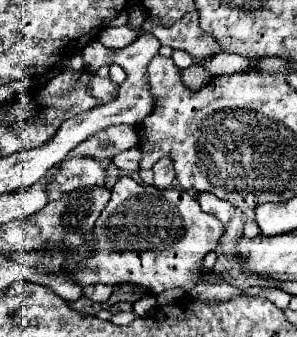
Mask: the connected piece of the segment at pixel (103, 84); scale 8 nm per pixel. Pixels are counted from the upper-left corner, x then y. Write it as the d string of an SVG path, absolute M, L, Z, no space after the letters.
M94 76L90 82L90 88L94 92L94 98L98 98L100 102L110 102L114 100L114 96L118 96L118 86L106 76Z

